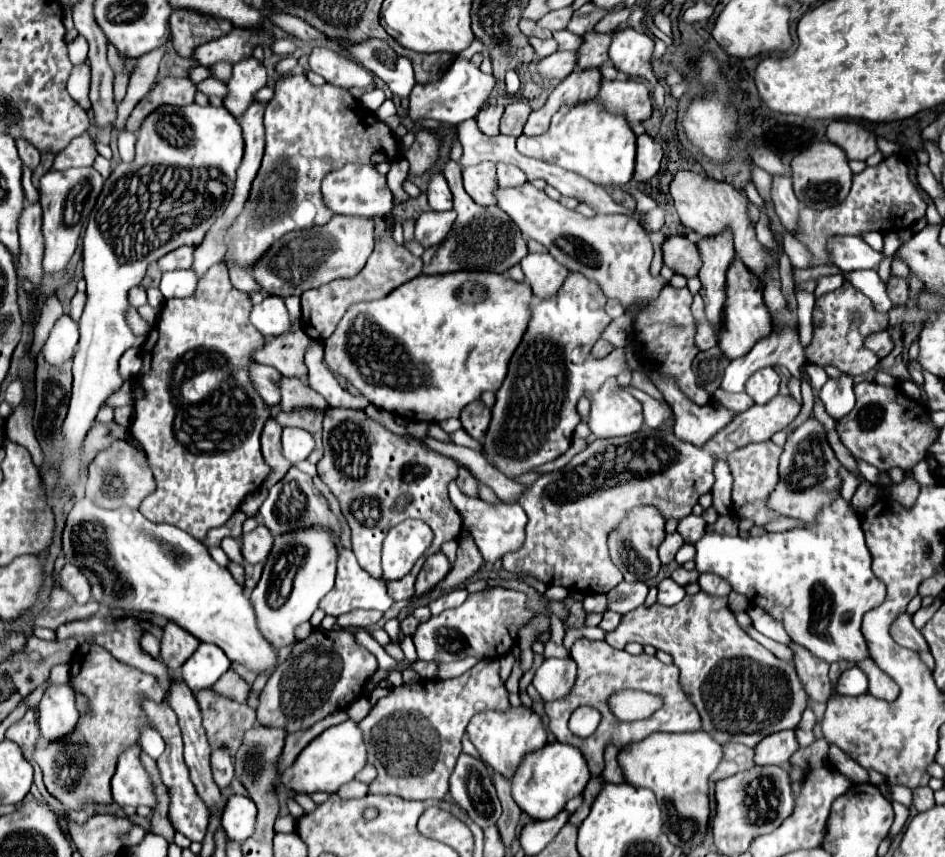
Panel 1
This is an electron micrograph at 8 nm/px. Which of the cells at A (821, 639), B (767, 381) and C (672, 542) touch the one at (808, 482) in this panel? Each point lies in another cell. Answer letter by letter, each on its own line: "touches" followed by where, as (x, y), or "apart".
A: touches (821, 510)
B: apart
C: apart

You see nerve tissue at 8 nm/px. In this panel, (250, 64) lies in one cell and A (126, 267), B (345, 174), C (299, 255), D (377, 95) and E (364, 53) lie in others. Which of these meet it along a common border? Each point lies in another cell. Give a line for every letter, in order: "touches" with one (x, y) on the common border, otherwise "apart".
A: touches (229, 110)
B: apart
C: apart
D: apart
E: apart

